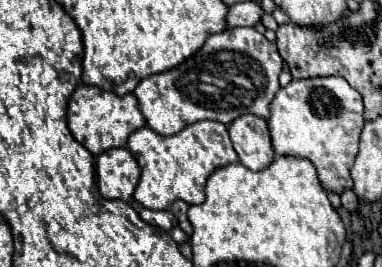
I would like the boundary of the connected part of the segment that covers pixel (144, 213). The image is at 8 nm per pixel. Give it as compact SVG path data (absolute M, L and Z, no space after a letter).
M139 207L139 217L149 223L149 225L155 225L163 231L171 231L175 225L177 225L177 219L171 211L153 211L153 209L145 209L145 207Z

